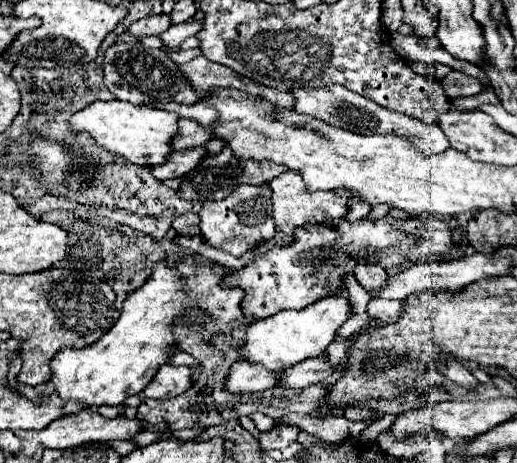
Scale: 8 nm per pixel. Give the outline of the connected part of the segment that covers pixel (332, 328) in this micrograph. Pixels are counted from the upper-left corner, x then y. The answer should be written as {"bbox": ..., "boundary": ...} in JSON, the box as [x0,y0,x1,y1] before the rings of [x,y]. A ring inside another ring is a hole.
{"bbox":[239,297,351,371],"boundary":[[[325,297],[299,311],[283,311],[273,317],[261,319],[245,329],[245,343],[239,347],[243,359],[263,363],[269,371],[283,371],[299,361],[321,355],[327,345],[337,337],[341,325],[351,315],[351,303],[343,297]]]}

